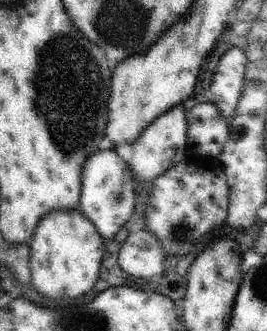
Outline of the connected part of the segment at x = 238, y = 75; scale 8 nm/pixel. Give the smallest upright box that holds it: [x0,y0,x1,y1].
[210,46,247,122]

